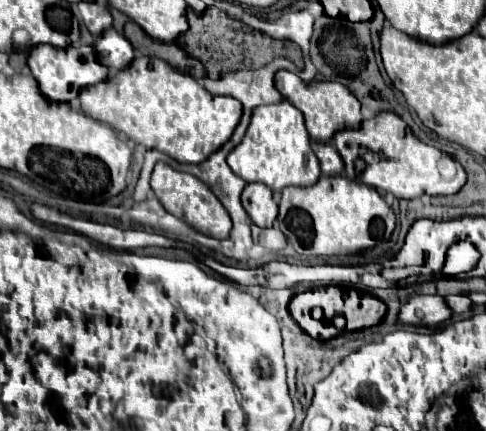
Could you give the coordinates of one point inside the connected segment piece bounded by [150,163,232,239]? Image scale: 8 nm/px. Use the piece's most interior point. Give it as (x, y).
(187, 197)

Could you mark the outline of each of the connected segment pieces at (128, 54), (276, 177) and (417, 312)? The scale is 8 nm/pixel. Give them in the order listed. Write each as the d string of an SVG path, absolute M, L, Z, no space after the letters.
M114 29L102 33L102 37L98 37L98 41L94 43L94 49L98 59L110 69L118 69L118 71L126 69L126 65L130 65L130 61L134 59L132 45L124 35L116 33Z
M288 101L276 105L262 105L254 109L252 121L240 145L228 155L230 169L246 183L264 183L272 191L284 187L308 187L320 179L320 163L310 147L310 137L304 127L302 113Z
M414 295L398 313L398 321L404 325L434 327L450 319L450 309L440 295Z

